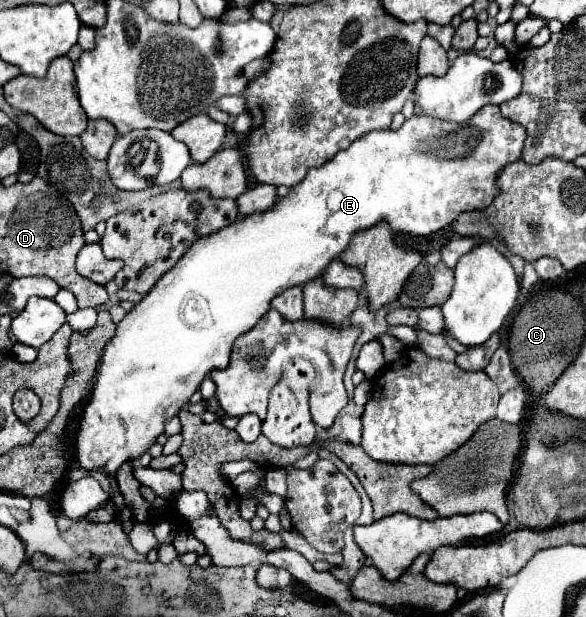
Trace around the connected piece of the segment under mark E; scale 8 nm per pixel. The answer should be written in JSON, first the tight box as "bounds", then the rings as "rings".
{"bounds":[75,106,525,476],"rings":[[[485,106],[481,108],[471,120],[463,122],[463,124],[453,124],[453,122],[439,122],[439,120],[433,120],[429,116],[413,116],[409,118],[399,130],[381,130],[381,132],[369,132],[367,136],[363,136],[361,140],[357,140],[353,146],[349,146],[347,150],[341,150],[335,154],[333,160],[325,162],[321,168],[313,168],[309,170],[309,174],[305,176],[303,182],[299,182],[297,186],[293,186],[291,194],[285,196],[285,198],[279,198],[277,204],[273,208],[269,208],[267,212],[255,212],[251,216],[245,216],[241,220],[235,220],[233,224],[221,228],[219,232],[215,234],[209,234],[209,236],[203,236],[199,240],[195,240],[189,248],[189,252],[185,252],[185,256],[153,286],[153,290],[139,302],[135,304],[135,308],[119,322],[117,326],[117,332],[115,336],[109,340],[109,344],[105,346],[105,352],[101,356],[101,362],[99,362],[99,368],[97,368],[97,376],[93,380],[93,392],[91,392],[91,398],[89,398],[89,404],[85,408],[85,414],[83,414],[83,420],[79,424],[79,432],[77,432],[77,440],[75,440],[75,448],[77,448],[77,462],[81,468],[85,470],[101,470],[105,468],[111,476],[115,476],[117,468],[127,462],[127,460],[137,460],[145,450],[149,450],[149,446],[155,442],[155,438],[159,434],[163,434],[165,430],[165,424],[181,410],[189,404],[189,398],[191,394],[199,388],[199,384],[203,382],[203,378],[215,370],[215,368],[227,368],[229,366],[229,360],[231,360],[231,352],[233,352],[233,344],[239,336],[243,336],[245,332],[249,332],[259,320],[263,314],[267,314],[267,310],[271,308],[271,300],[279,294],[283,294],[285,290],[293,288],[293,286],[303,286],[307,284],[309,280],[317,278],[327,266],[329,262],[339,256],[351,236],[359,230],[365,230],[365,228],[371,228],[375,226],[377,222],[385,220],[393,232],[407,232],[407,234],[415,234],[415,236],[427,236],[427,234],[433,234],[433,232],[439,232],[443,230],[445,226],[449,226],[461,212],[467,212],[467,210],[485,210],[493,198],[497,196],[497,176],[501,172],[501,168],[505,168],[505,164],[513,162],[513,160],[519,160],[521,158],[521,152],[523,152],[523,142],[525,142],[525,128],[521,124],[515,124],[515,122],[509,122],[507,118],[501,116],[499,108],[497,106]]]}

